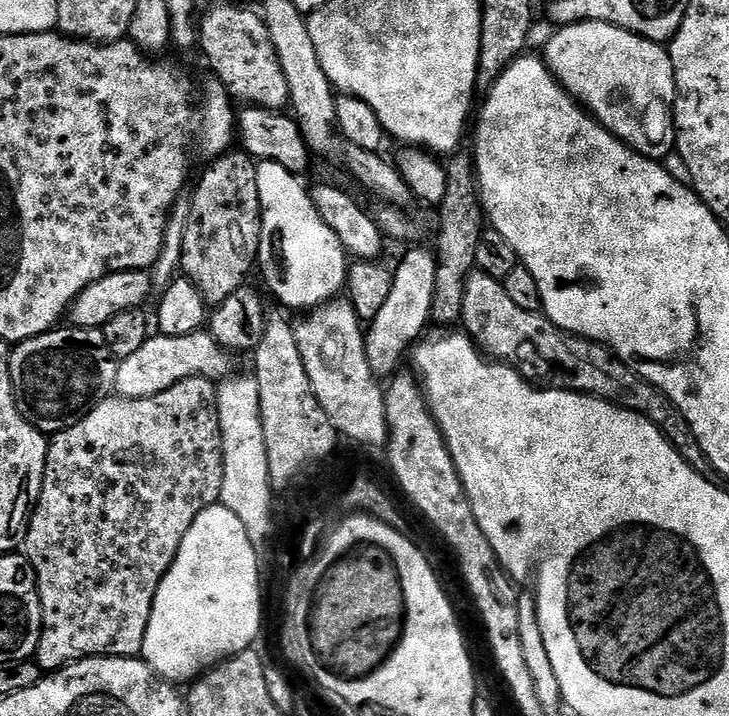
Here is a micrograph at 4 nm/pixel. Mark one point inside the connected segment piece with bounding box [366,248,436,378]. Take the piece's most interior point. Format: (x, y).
(400, 324)

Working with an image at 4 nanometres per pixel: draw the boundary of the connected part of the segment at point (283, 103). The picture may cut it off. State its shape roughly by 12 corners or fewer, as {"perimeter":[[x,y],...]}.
{"perimeter":[[216,4],[198,48],[228,95],[278,112],[288,79],[259,11]]}

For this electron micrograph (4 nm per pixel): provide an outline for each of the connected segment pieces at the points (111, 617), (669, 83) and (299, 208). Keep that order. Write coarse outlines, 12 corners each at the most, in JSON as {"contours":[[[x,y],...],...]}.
{"contours":[[[213,381],[51,437],[22,552],[41,673],[143,653],[220,499]],[[606,22],[555,29],[542,59],[603,128],[674,148],[669,49]],[[281,164],[256,165],[258,272],[283,307],[339,297],[349,257]]]}

